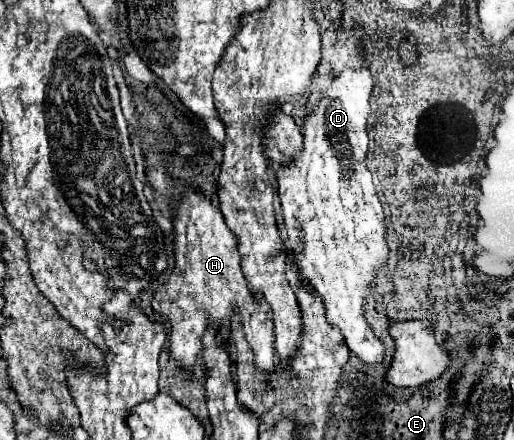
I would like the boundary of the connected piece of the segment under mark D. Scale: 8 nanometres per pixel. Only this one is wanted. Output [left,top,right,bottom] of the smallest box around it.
[279,65,389,365]

